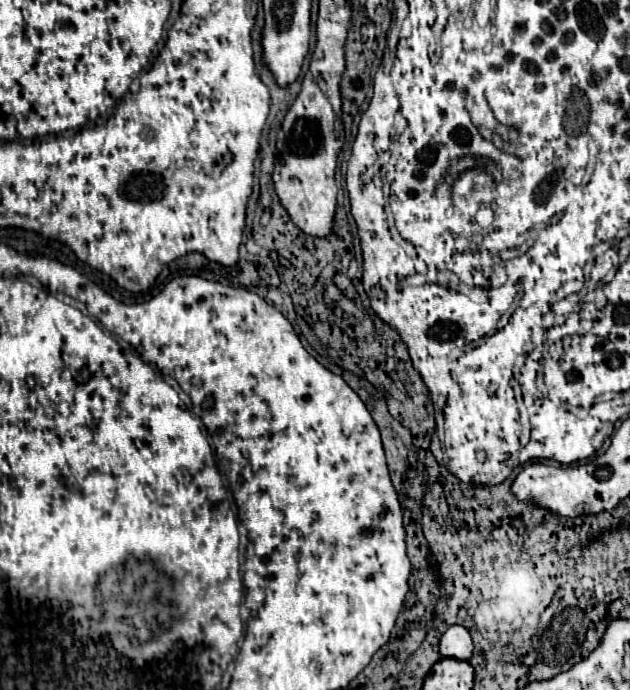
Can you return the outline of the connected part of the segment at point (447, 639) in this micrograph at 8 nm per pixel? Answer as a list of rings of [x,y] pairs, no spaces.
[[[451,625],[441,637],[439,653],[441,657],[453,657],[459,661],[467,661],[473,653],[473,641],[471,641],[469,631],[461,625]]]

